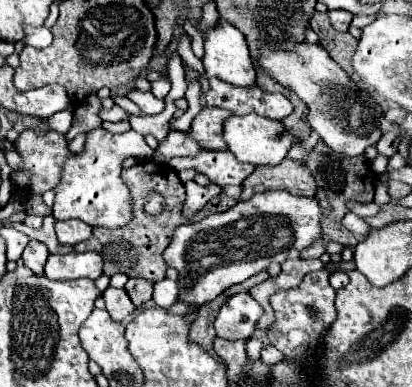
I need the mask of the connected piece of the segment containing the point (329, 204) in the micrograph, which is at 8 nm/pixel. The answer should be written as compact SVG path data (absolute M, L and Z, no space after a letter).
M318 140L318 144L314 146L314 150L308 154L308 158L304 160L304 166L312 172L318 192L316 192L316 200L322 208L322 236L318 238L318 242L310 244L306 250L300 252L300 258L320 258L324 254L324 246L332 240L338 242L342 246L356 246L358 238L348 232L342 226L342 218L348 212L346 210L346 200L358 200L358 202L372 202L374 198L374 184L376 184L376 174L372 172L368 160L364 158L364 154L354 156L354 158L346 158L342 154L336 154L334 150L330 150L322 140Z

